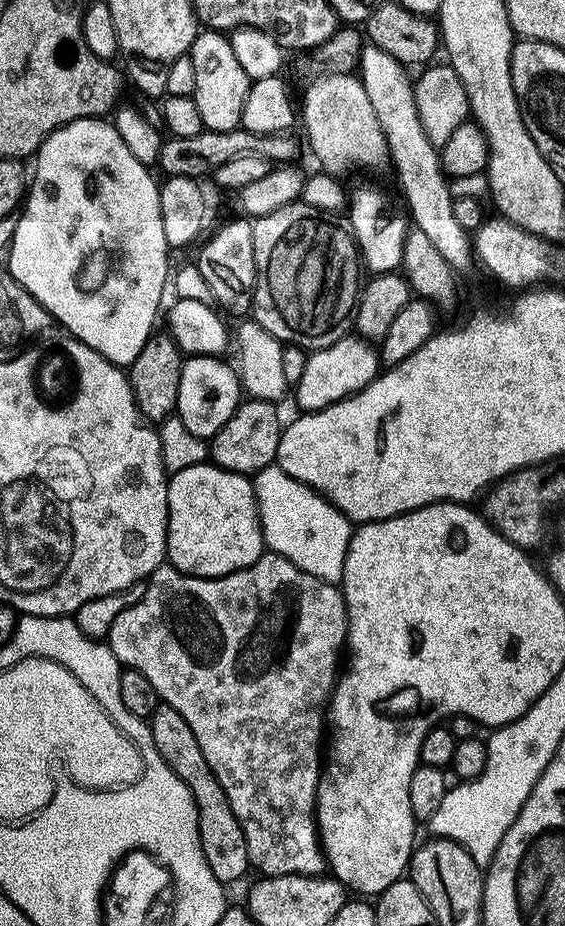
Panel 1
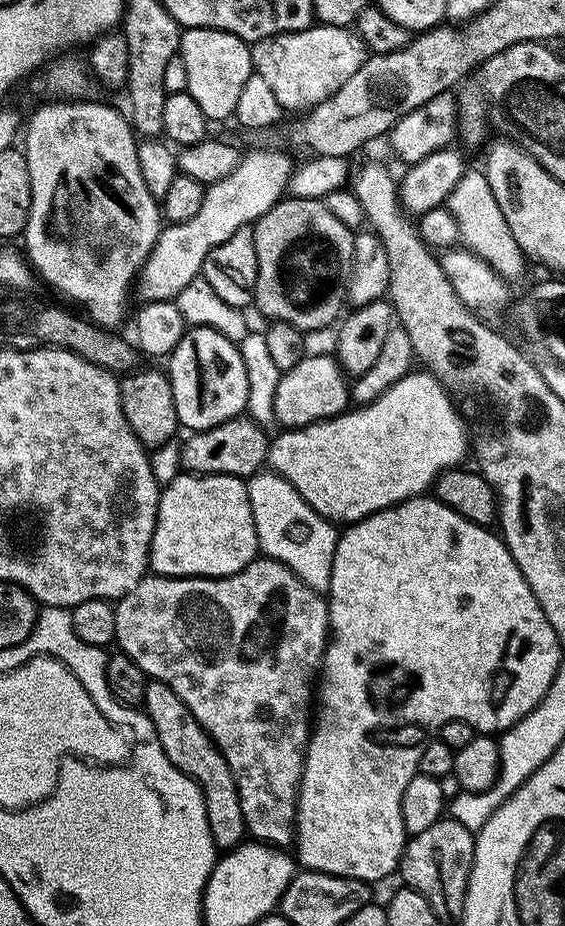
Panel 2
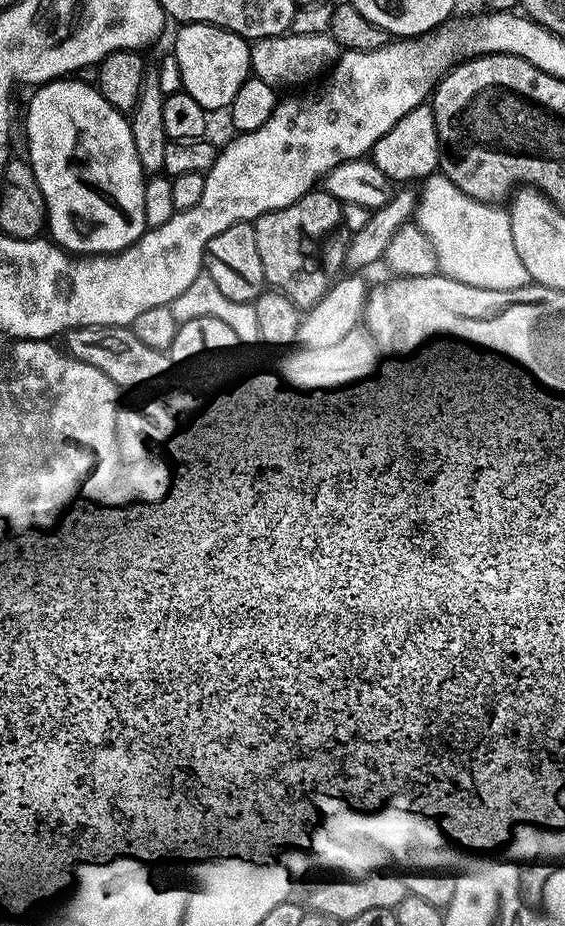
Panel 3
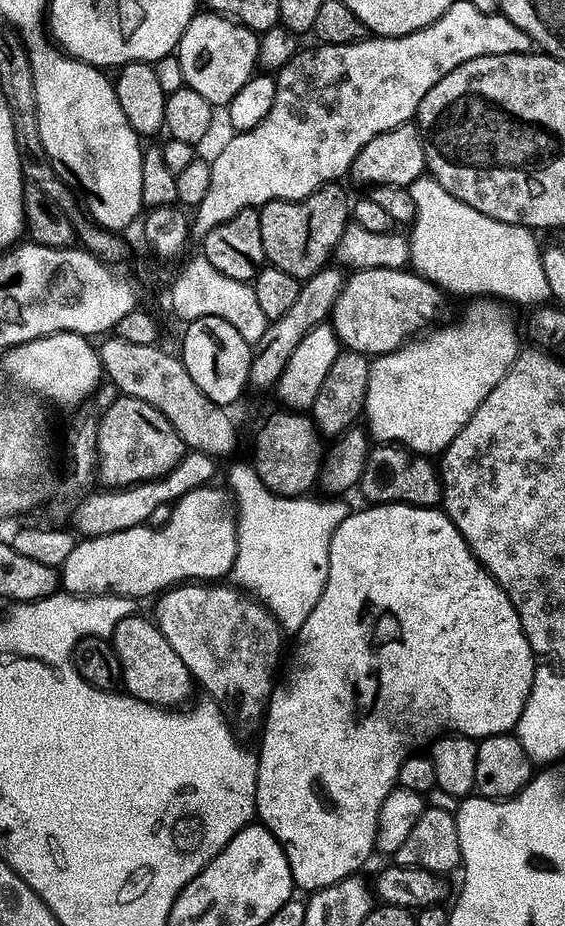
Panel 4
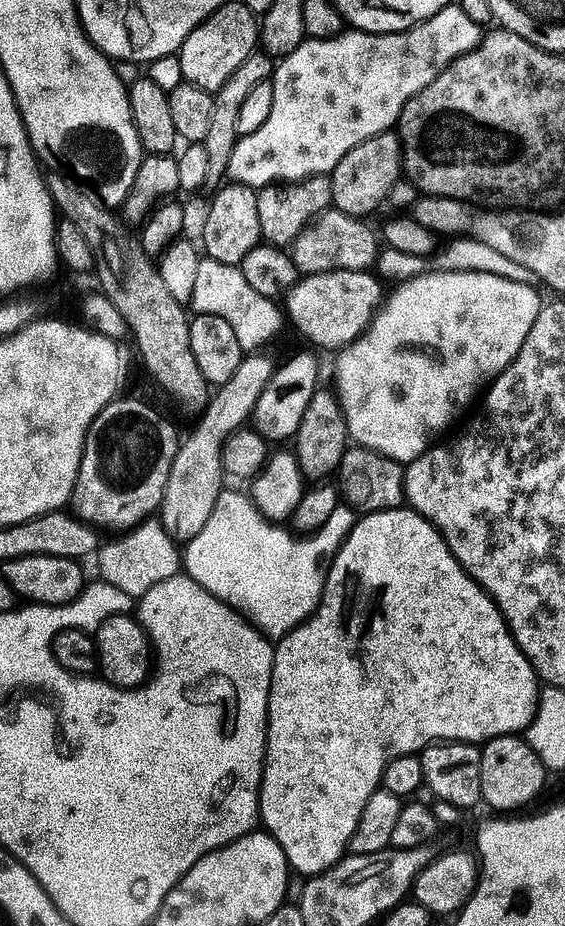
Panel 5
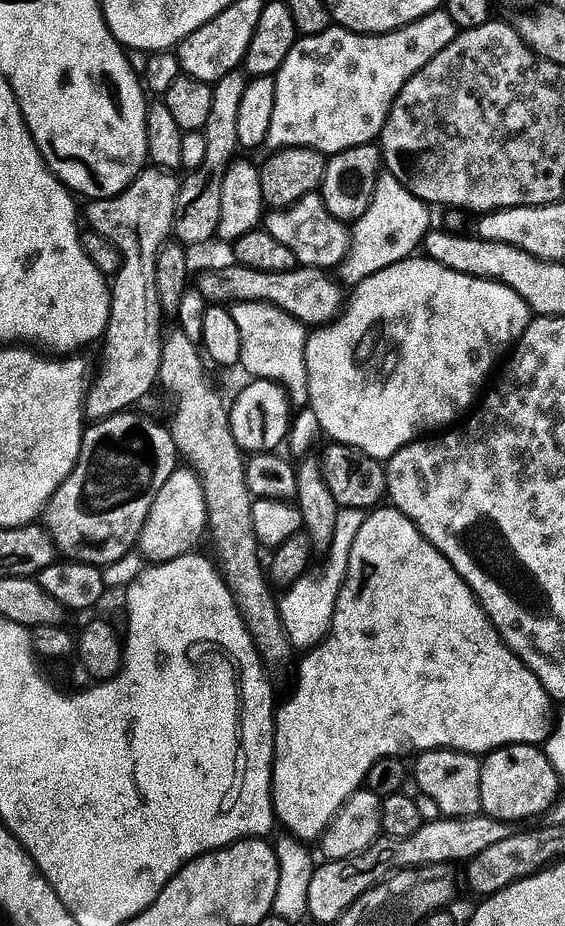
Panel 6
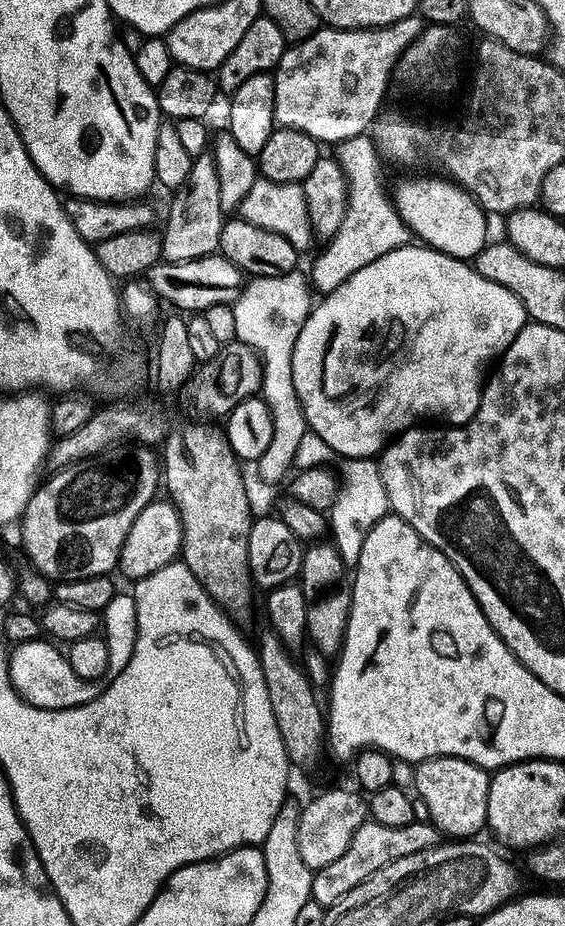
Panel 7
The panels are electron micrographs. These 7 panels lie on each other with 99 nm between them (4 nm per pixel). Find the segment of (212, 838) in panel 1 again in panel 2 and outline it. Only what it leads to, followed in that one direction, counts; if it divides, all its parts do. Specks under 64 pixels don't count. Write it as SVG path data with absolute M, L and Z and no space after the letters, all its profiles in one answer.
M149 683L145 690L142 705L148 721L154 726L156 736L162 742L162 750L166 758L182 774L186 774L195 784L200 785L202 794L206 798L206 814L210 818L210 834L214 834L217 849L231 850L239 848L248 836L248 824L242 814L242 802L238 798L238 786L226 758L221 754L206 730L190 714L186 702L170 690L165 684Z

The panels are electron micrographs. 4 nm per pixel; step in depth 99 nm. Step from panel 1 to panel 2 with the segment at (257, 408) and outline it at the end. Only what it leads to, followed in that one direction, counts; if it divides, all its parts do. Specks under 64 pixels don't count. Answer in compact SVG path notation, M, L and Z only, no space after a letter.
M241 418L239 420L231 420L230 422L226 422L222 426L218 426L214 430L206 430L205 432L198 432L187 437L188 441L183 441L181 447L181 462L183 464L183 471L185 473L194 475L194 476L236 476L239 480L247 481L249 478L253 476L260 475L262 469L267 465L268 462L268 450L270 447L270 436L267 431L264 431L255 423L255 421L249 418Z

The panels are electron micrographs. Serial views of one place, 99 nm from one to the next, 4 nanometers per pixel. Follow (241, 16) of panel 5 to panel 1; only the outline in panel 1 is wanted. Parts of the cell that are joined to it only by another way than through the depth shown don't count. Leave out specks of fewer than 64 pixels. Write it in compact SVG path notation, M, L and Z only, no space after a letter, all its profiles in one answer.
M215 30L201 31L190 55L198 77L194 99L205 129L209 132L237 131L244 123L244 107L253 81L249 80L241 63L235 58L229 37Z

